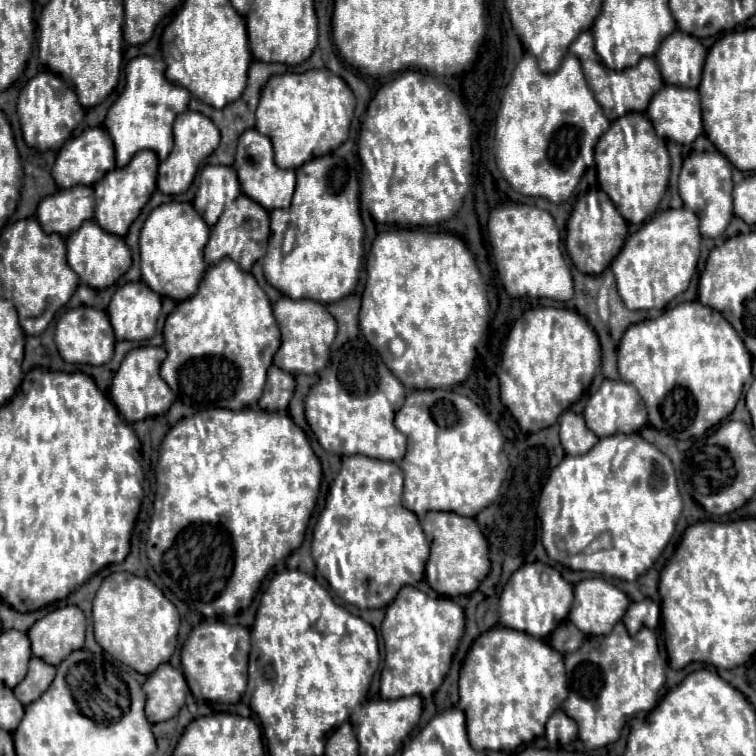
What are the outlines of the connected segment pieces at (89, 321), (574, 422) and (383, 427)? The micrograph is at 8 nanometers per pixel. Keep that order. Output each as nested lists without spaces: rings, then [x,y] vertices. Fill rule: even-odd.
[[[80,306],[80,308],[64,312],[56,322],[54,338],[56,338],[58,352],[66,362],[92,364],[92,366],[102,366],[102,364],[110,362],[110,358],[114,354],[114,344],[116,344],[116,338],[112,336],[112,326],[108,324],[106,312],[88,308],[88,306]]]
[[[568,410],[560,416],[558,422],[560,422],[560,440],[566,454],[584,454],[598,442],[598,436],[584,424],[584,418],[580,414]]]
[[[364,338],[344,344],[332,354],[330,364],[306,396],[306,420],[320,446],[338,456],[364,454],[378,460],[400,462],[406,452],[404,434],[394,426],[394,414],[402,408],[406,388],[386,368],[382,358]]]

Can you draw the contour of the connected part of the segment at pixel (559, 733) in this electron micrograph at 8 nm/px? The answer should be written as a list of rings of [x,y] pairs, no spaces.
[[[556,710],[546,722],[544,736],[554,748],[562,748],[570,744],[576,738],[576,734],[578,734],[576,722],[570,716],[566,716],[564,710]]]

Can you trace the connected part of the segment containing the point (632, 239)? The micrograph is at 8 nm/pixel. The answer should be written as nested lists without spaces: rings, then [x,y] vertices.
[[[664,210],[654,218],[646,220],[638,232],[628,236],[624,248],[612,262],[618,292],[630,310],[664,310],[668,304],[682,294],[690,278],[696,272],[700,258],[700,232],[698,216],[692,210]]]

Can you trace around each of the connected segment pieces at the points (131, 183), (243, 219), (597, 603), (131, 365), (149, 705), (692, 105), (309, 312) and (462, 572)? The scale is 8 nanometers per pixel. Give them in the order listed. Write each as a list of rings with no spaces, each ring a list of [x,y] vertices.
[[[142,150],[130,160],[128,166],[108,172],[104,180],[94,184],[94,190],[96,190],[94,218],[106,232],[112,232],[116,236],[124,236],[128,232],[130,224],[138,218],[140,210],[144,208],[144,204],[150,200],[152,192],[156,190],[156,168],[158,168],[156,154],[150,150]]]
[[[240,194],[232,204],[228,204],[228,208],[220,216],[218,224],[212,228],[210,240],[208,240],[206,248],[204,248],[204,260],[208,264],[214,264],[214,262],[220,262],[224,256],[228,256],[242,270],[250,270],[252,264],[266,254],[268,236],[270,236],[268,212],[264,208],[260,208],[260,204],[256,204],[248,196]]]
[[[586,578],[574,586],[570,622],[588,636],[602,636],[612,632],[628,606],[630,598],[622,590],[602,578]]]
[[[142,346],[136,350],[130,350],[126,358],[122,360],[110,388],[110,398],[116,404],[118,412],[126,422],[138,422],[148,416],[160,416],[168,412],[170,404],[174,402],[174,394],[168,384],[160,378],[160,364],[166,358],[164,348],[156,346]]]
[[[160,664],[156,672],[148,676],[144,682],[146,700],[146,716],[152,724],[170,720],[184,706],[184,698],[188,692],[188,684],[184,674],[170,664]]]
[[[666,84],[650,102],[646,116],[660,138],[692,144],[702,134],[698,90]]]
[[[282,296],[274,304],[274,318],[282,332],[282,346],[274,356],[274,364],[290,374],[316,374],[330,360],[330,346],[336,336],[336,320],[324,304],[314,300],[292,300]]]
[[[428,512],[422,520],[422,530],[430,540],[430,558],[426,564],[426,580],[438,594],[456,598],[478,590],[480,582],[490,572],[488,542],[474,518],[464,518],[454,512]]]

